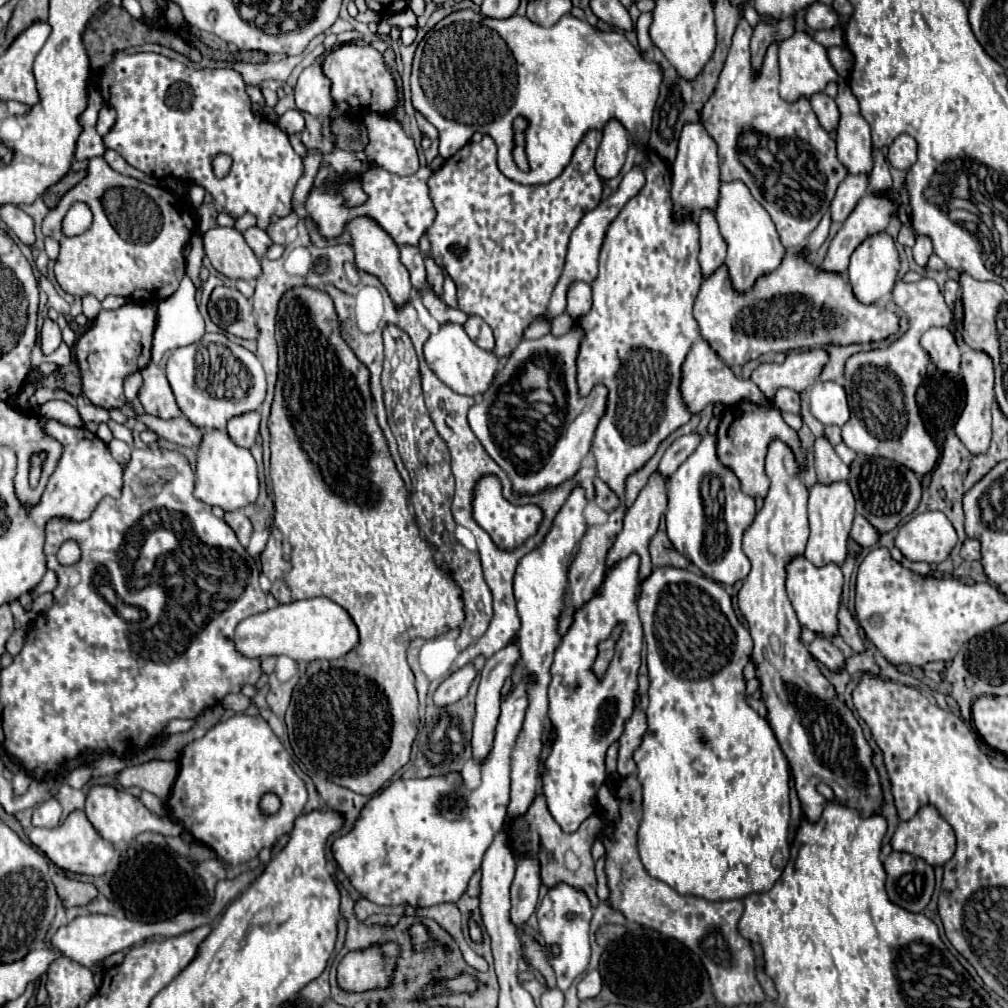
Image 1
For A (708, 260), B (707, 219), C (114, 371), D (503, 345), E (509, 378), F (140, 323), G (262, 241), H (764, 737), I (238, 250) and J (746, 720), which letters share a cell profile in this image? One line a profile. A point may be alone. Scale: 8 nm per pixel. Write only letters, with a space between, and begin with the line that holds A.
A B
C F
D
E
G
H J
I

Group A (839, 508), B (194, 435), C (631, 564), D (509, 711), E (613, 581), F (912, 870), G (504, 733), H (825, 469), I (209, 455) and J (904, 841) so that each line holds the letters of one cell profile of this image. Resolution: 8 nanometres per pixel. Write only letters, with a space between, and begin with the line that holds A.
A
B
C E
D G
F
H
I
J

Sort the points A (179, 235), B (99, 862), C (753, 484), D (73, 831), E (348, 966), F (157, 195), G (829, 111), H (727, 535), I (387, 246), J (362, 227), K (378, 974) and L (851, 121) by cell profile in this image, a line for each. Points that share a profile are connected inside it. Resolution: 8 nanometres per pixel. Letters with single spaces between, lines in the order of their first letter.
A F
B D
C
E K
G
H
I J
L

